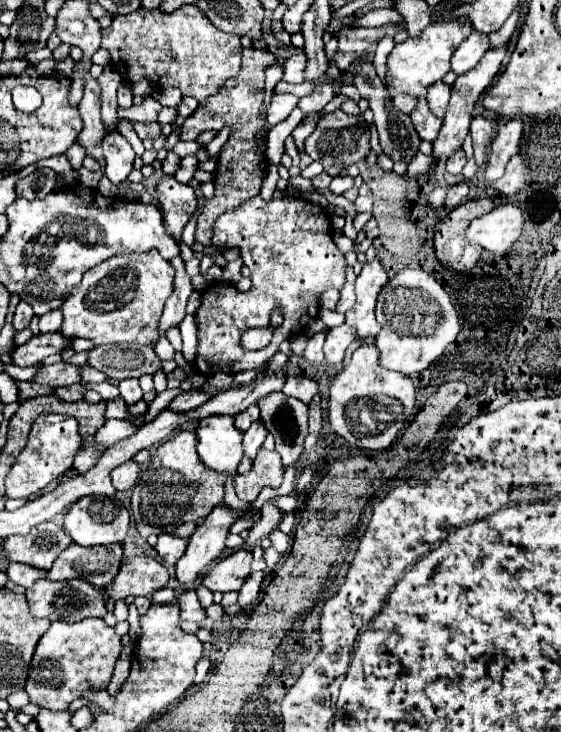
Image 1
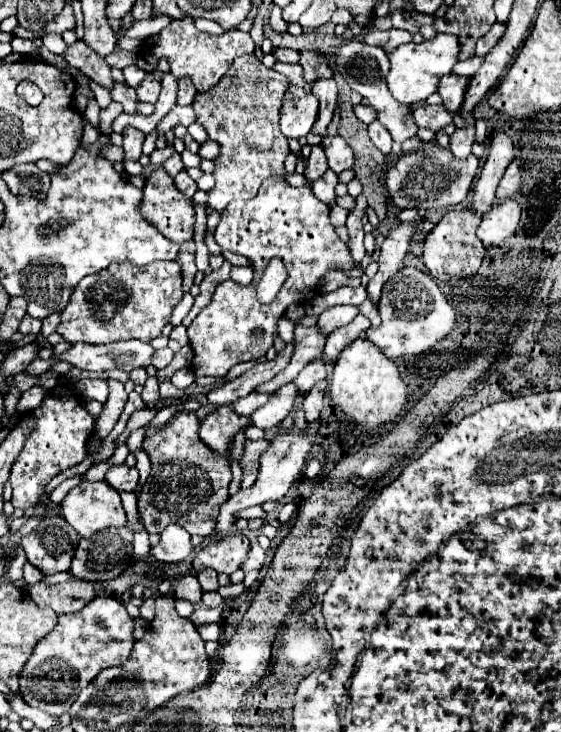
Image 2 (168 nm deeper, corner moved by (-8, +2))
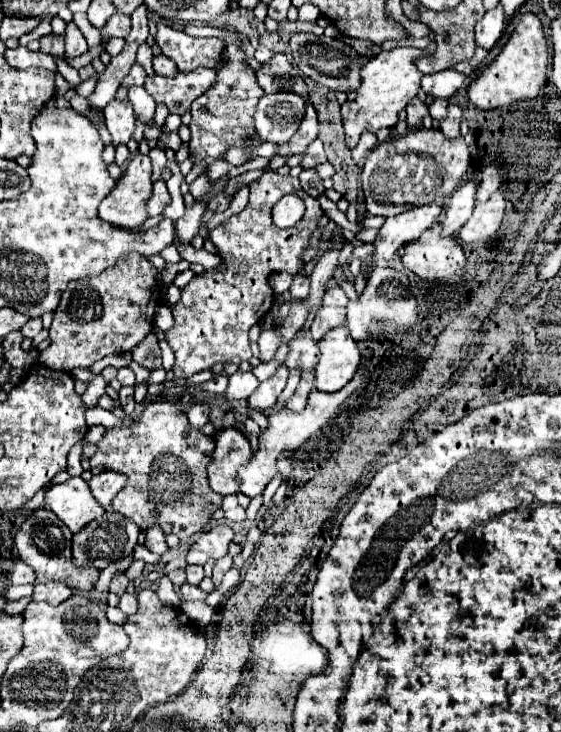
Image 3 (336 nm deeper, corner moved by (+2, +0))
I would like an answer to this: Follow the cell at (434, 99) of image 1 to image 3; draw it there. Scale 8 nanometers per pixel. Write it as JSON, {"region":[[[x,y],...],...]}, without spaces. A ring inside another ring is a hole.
{"region":[[[447,69],[441,73],[425,75],[421,81],[421,87],[433,99],[451,99],[455,95],[455,91],[463,85],[463,81],[465,81],[463,73],[459,73],[455,69]]]}

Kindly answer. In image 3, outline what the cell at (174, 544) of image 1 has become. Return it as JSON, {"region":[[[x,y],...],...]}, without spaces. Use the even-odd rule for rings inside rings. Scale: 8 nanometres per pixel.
{"region":[[[151,527],[147,531],[147,537],[145,537],[145,547],[151,551],[151,553],[157,553],[157,555],[163,555],[169,551],[167,543],[165,543],[165,533],[161,531],[161,527]]]}

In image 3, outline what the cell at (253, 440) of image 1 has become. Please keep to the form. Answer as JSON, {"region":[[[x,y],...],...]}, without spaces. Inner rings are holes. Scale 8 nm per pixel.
{"region":[[[281,365],[277,369],[277,373],[269,381],[261,383],[259,389],[249,397],[247,407],[253,411],[261,411],[261,413],[267,413],[269,409],[273,409],[277,405],[277,397],[285,389],[287,377],[289,377],[289,369],[285,365]]]}

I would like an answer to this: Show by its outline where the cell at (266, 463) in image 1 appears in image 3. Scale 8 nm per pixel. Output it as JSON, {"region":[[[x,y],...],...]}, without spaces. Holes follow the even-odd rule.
{"region":[[[223,429],[215,435],[213,463],[209,465],[209,485],[219,495],[237,493],[237,471],[251,459],[251,443],[239,429]]]}

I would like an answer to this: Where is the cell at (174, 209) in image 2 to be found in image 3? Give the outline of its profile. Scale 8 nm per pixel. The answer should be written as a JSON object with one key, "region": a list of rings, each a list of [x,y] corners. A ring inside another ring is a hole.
{"region":[[[139,155],[133,161],[129,161],[129,165],[125,167],[125,173],[117,181],[115,189],[99,205],[99,217],[115,227],[129,227],[129,229],[141,227],[147,221],[147,201],[149,201],[151,193],[153,193],[153,189],[151,189],[151,161],[149,161],[149,157]]]}

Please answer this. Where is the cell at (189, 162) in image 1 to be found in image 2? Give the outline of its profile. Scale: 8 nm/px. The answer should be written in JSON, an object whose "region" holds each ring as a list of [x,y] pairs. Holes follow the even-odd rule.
{"region":[[[181,171],[181,173],[175,177],[175,187],[177,187],[183,195],[187,195],[187,197],[193,197],[195,191],[197,191],[195,181],[193,181],[185,171]]]}

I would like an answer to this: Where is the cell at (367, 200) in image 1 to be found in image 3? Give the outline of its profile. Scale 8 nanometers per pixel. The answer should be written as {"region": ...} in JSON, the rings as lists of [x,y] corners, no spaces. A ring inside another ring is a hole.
{"region":[[[335,235],[333,237],[333,249],[323,253],[311,273],[311,293],[309,293],[309,299],[307,299],[307,307],[309,307],[309,313],[315,313],[319,307],[321,307],[321,301],[323,301],[323,295],[327,291],[327,281],[333,277],[337,265],[339,265],[339,253],[343,249],[343,245],[347,243],[347,239],[343,235]]]}

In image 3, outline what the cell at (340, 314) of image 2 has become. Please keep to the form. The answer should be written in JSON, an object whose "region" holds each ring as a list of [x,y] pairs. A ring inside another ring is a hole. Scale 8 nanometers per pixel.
{"region":[[[337,287],[337,289],[327,289],[327,293],[325,293],[325,297],[323,297],[323,305],[347,305],[349,303],[349,299],[347,299],[347,295]]]}

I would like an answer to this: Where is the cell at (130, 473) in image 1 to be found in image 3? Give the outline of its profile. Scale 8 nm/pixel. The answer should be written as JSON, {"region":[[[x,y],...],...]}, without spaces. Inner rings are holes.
{"region":[[[103,471],[99,475],[93,475],[93,479],[89,481],[89,487],[93,497],[105,507],[105,511],[113,511],[111,503],[115,495],[125,487],[125,475],[117,471]]]}

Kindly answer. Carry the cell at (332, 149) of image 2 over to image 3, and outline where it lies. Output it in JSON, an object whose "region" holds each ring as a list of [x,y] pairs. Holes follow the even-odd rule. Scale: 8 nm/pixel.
{"region":[[[315,139],[307,149],[305,149],[305,159],[301,161],[301,167],[309,169],[309,167],[315,167],[315,165],[321,165],[325,163],[325,149],[323,149],[323,143],[321,139]]]}

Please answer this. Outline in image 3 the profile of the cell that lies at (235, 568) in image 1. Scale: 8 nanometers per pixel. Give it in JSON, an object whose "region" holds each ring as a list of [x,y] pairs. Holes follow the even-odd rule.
{"region":[[[217,525],[213,529],[209,529],[207,533],[199,535],[197,541],[191,545],[189,553],[187,553],[187,563],[197,563],[197,565],[205,565],[207,559],[221,559],[227,555],[229,545],[233,543],[233,529],[227,525]]]}

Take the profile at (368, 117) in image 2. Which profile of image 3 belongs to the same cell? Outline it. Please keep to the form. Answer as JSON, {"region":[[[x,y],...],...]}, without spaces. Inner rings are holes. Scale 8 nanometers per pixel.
{"region":[[[397,47],[391,51],[381,51],[361,69],[361,87],[357,91],[355,101],[347,101],[341,105],[343,125],[345,125],[345,143],[353,149],[359,141],[363,129],[377,131],[381,127],[393,127],[397,123],[397,115],[405,105],[417,97],[421,89],[421,71],[417,69],[417,61],[423,57],[431,57],[433,53],[415,49],[415,47]]]}

